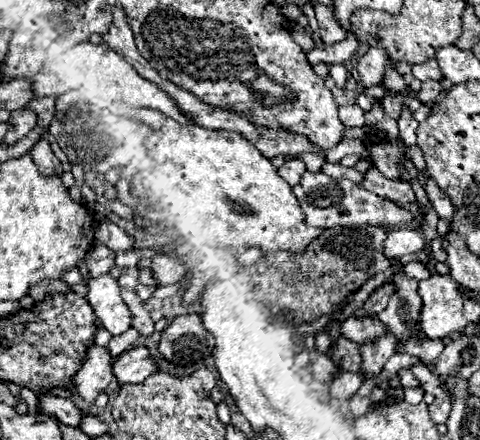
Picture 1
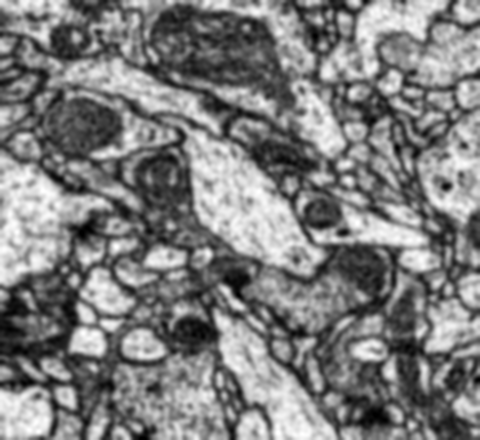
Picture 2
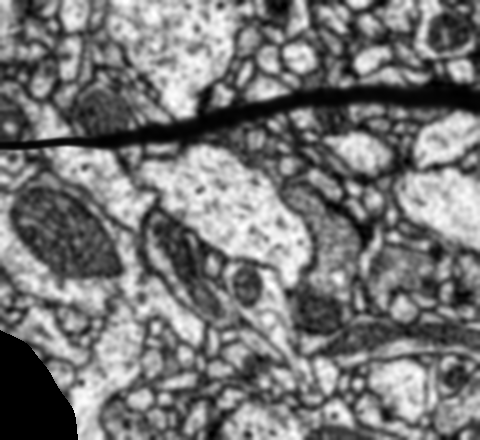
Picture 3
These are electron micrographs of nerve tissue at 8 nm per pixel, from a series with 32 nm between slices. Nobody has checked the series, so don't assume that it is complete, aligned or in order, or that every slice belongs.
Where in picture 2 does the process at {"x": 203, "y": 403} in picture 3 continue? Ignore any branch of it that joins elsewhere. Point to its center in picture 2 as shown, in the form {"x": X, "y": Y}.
{"x": 432, "y": 117}

